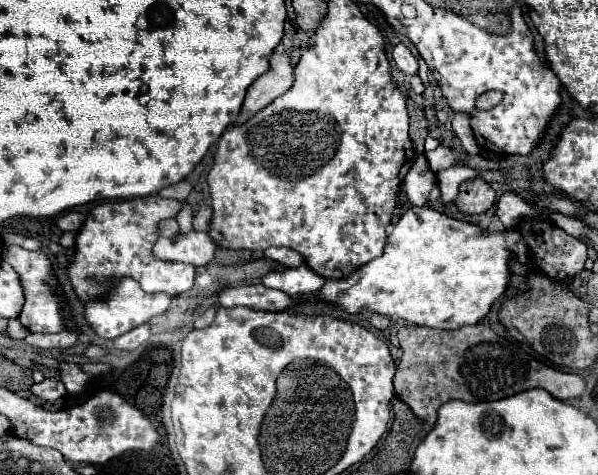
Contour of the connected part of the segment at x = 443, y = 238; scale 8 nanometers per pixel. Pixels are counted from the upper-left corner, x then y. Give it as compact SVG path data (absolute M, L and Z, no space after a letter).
M417 156L401 184L409 208L393 226L383 254L345 280L327 280L315 300L335 304L351 316L367 310L439 330L459 330L487 316L491 304L509 284L511 254L517 254L517 260L529 266L525 262L525 240L521 240L517 228L489 232L437 212L429 206L429 194L435 184L435 172L429 168L425 156Z

